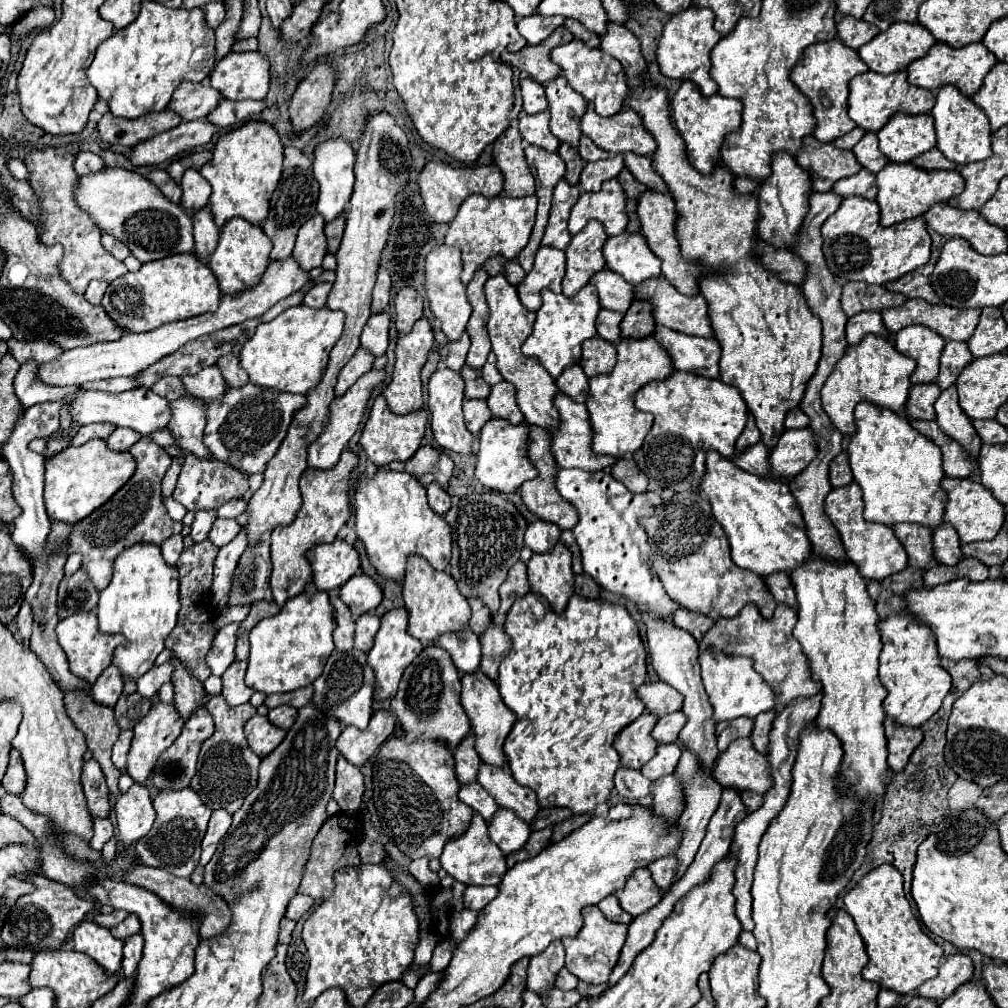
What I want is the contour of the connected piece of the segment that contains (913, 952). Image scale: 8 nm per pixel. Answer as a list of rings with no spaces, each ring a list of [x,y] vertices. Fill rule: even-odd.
[[[881,865],[865,875],[845,897],[845,911],[853,917],[859,935],[863,937],[869,963],[863,969],[863,979],[879,983],[883,989],[907,995],[915,993],[921,983],[937,975],[943,949],[931,941],[919,927],[903,893],[903,875],[891,865]]]

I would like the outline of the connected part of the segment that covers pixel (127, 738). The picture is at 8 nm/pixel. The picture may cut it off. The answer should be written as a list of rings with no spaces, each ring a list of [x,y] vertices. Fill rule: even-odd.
[[[127,729],[127,731],[121,731],[119,739],[115,741],[113,745],[113,763],[115,767],[121,767],[121,771],[125,771],[125,757],[129,753],[129,747],[131,747],[131,739],[133,739],[133,731]]]

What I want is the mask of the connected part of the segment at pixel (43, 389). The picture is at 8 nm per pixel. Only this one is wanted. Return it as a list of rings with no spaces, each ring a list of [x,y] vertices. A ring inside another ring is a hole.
[[[31,359],[27,363],[21,365],[17,377],[15,377],[15,395],[19,397],[23,407],[31,407],[35,403],[43,403],[43,401],[59,401],[63,399],[63,395],[67,395],[67,391],[77,391],[77,386],[65,387],[47,387],[45,383],[39,383],[37,375],[35,375],[37,363]]]

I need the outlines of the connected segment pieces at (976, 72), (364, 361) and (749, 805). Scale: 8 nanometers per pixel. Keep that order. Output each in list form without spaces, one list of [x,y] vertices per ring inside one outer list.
[[[935,43],[929,53],[917,61],[913,61],[909,67],[907,67],[907,75],[909,75],[909,83],[913,85],[919,85],[923,89],[929,89],[929,91],[937,91],[939,87],[951,83],[955,85],[963,95],[973,95],[975,91],[979,91],[981,83],[983,83],[983,77],[987,75],[987,71],[997,63],[995,55],[991,55],[991,51],[981,43],[971,43],[971,45],[965,45],[961,49],[953,49],[951,45],[947,43]]]
[[[359,349],[359,351],[351,357],[351,361],[341,369],[341,373],[339,373],[339,381],[337,381],[337,387],[335,387],[335,397],[345,395],[347,389],[349,389],[359,377],[363,377],[363,375],[371,369],[371,365],[373,365],[373,355],[371,355],[369,351]]]
[[[741,791],[739,795],[741,795],[741,801],[745,803],[745,811],[747,811],[747,813],[751,813],[751,811],[755,811],[755,807],[759,807],[761,795],[755,795],[755,793],[751,793],[751,791]]]

